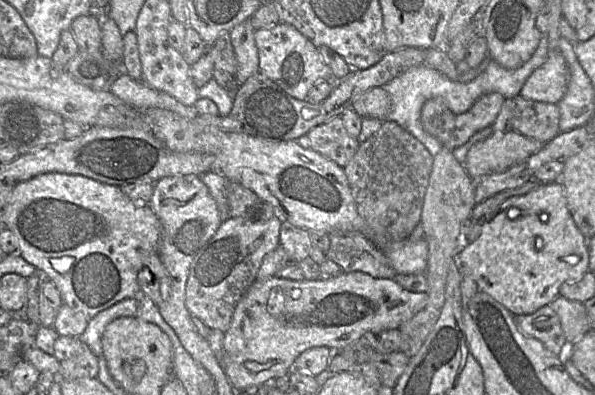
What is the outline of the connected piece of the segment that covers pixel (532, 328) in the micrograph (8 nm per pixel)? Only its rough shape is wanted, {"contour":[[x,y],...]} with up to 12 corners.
{"contour":[[550,305],[515,316],[523,334],[556,356],[567,342]]}

